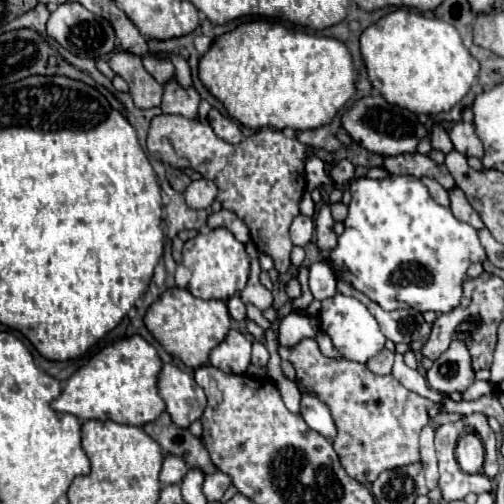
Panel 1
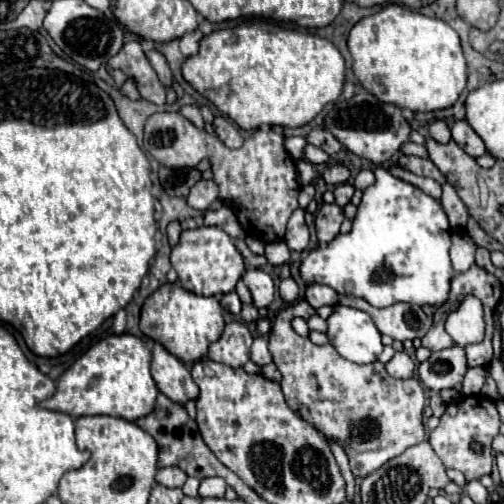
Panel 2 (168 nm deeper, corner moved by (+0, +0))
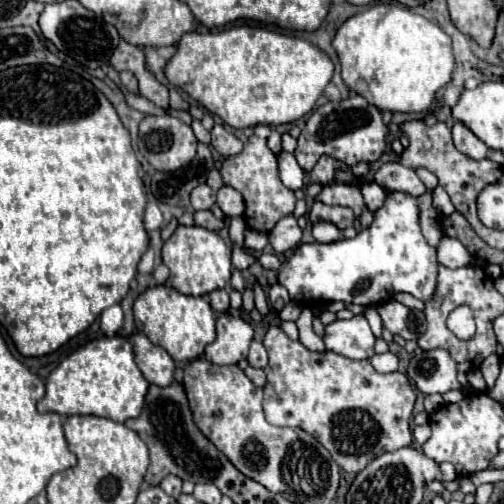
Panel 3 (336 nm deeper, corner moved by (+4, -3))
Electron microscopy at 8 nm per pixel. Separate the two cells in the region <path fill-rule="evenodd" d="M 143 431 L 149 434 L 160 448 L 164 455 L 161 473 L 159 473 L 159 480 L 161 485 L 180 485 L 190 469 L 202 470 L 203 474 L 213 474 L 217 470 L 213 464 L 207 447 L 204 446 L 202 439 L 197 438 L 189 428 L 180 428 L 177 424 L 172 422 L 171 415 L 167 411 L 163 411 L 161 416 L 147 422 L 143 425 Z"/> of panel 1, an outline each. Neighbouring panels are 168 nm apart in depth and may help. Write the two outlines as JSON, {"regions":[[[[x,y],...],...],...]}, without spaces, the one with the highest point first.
{"regions":[[[[163,411],[161,416],[147,422],[142,428],[159,444],[164,457],[179,456],[189,469],[202,470],[206,475],[217,470],[202,439],[193,435],[189,428],[180,428],[174,424],[167,411]]],[[[179,456],[164,457],[161,473],[159,473],[161,485],[180,485],[188,470],[190,469],[187,464]]]]}

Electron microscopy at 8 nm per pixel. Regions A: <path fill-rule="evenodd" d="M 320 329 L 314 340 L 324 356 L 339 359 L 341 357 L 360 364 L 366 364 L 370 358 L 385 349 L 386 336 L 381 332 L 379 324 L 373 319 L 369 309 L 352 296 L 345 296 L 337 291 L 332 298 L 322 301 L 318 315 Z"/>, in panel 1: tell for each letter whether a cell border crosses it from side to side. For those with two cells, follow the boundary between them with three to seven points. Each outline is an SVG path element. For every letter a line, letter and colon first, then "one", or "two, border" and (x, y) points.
A: two, border (320, 329), (328, 336), (333, 347), (341, 356)

